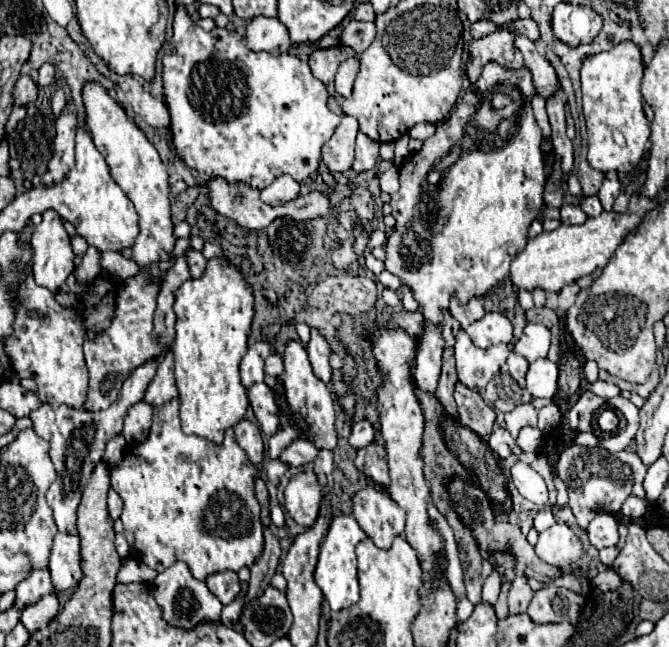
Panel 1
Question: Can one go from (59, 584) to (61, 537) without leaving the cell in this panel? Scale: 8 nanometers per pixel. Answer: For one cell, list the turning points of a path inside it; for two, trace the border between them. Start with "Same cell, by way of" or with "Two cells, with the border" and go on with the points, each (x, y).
Same cell, by way of (57, 561)

